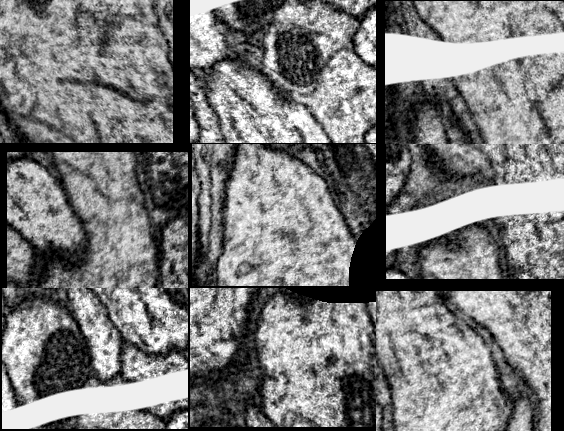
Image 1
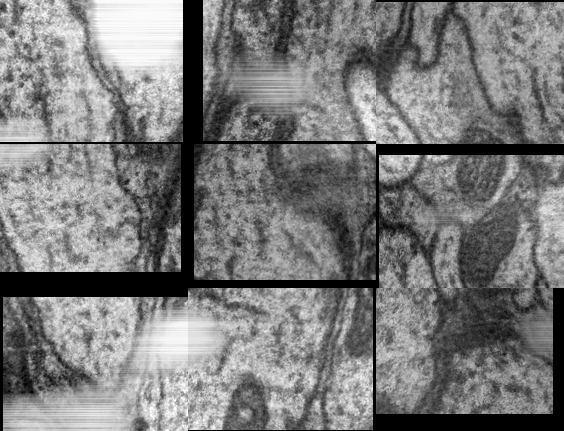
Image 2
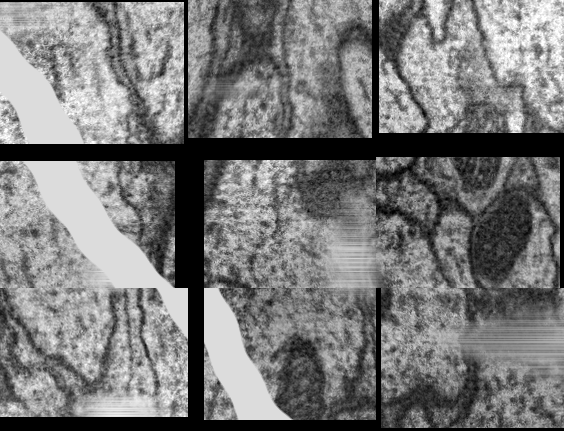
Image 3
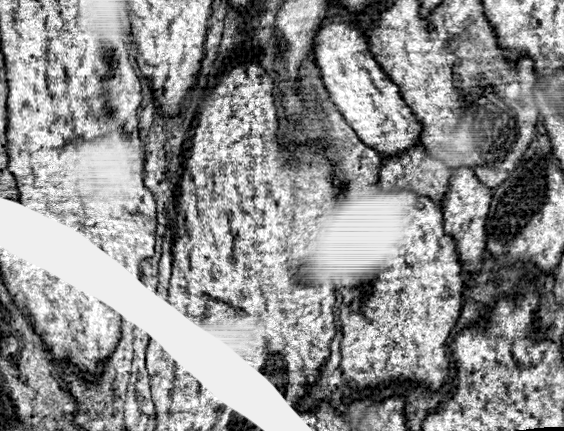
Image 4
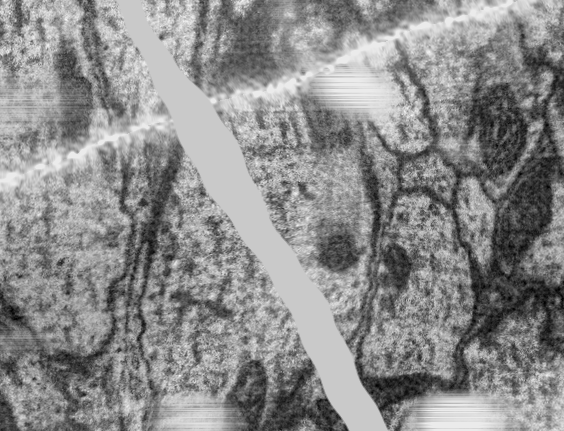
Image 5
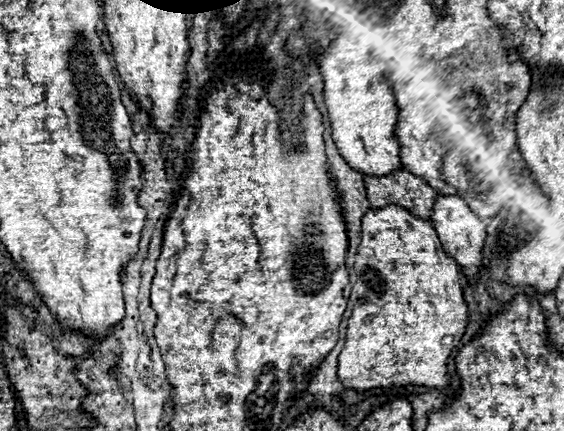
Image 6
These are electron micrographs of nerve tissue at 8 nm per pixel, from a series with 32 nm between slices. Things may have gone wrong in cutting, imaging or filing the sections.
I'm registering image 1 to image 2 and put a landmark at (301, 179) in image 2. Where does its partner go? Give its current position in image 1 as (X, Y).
(474, 241)

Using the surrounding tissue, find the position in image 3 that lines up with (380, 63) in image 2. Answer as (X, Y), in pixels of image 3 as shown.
(394, 38)

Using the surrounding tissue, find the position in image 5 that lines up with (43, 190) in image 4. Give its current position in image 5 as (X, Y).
(8, 210)

